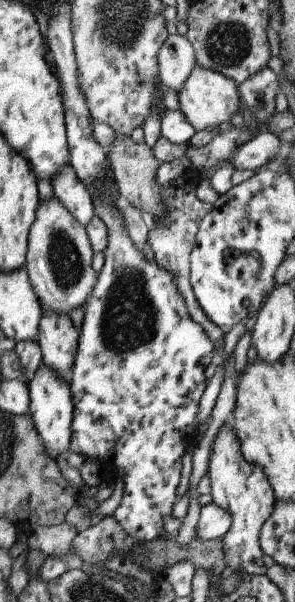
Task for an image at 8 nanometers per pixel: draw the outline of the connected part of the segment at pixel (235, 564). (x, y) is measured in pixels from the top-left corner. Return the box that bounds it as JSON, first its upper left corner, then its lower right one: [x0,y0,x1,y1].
[207,423,275,575]

